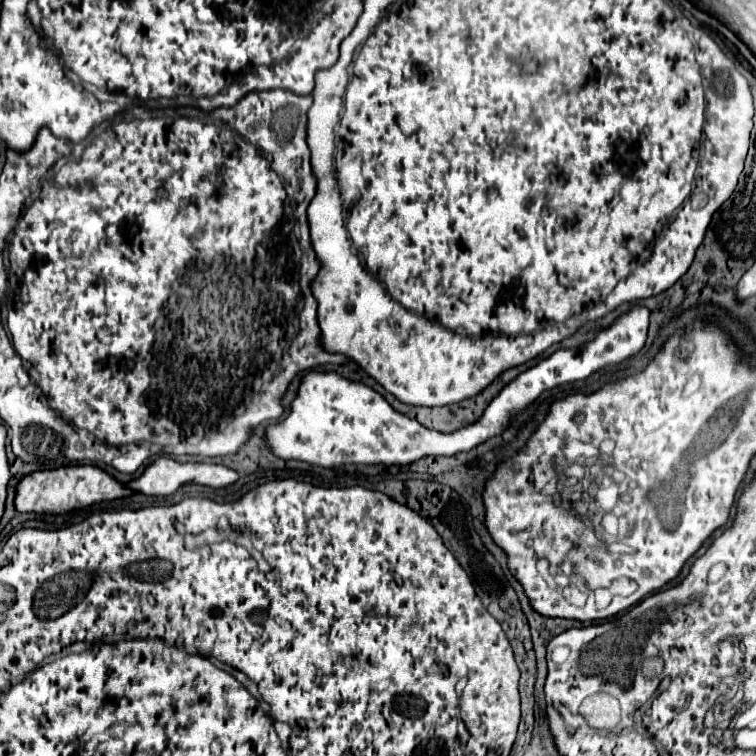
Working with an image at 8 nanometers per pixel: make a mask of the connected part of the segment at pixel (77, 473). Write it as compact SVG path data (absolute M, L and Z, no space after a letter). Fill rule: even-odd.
M67 466L57 470L43 470L33 472L25 476L17 486L15 506L19 512L39 512L39 514L63 514L75 508L85 508L95 502L103 500L117 500L131 496L133 490L121 482L117 482L113 476L109 476L105 470L97 466Z

